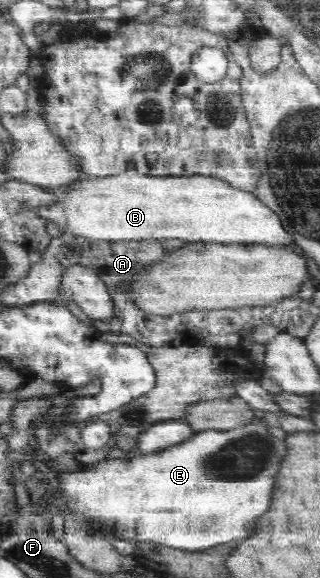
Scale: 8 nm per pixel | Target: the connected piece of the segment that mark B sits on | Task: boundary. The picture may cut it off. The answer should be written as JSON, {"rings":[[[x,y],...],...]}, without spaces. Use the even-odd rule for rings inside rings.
{"rings":[[[128,170],[120,175],[82,180],[71,185],[67,196],[56,205],[46,206],[41,216],[55,222],[60,231],[108,241],[176,237],[186,243],[280,246],[295,241],[278,214],[254,191],[238,189],[225,179],[206,175],[164,177]]]}

